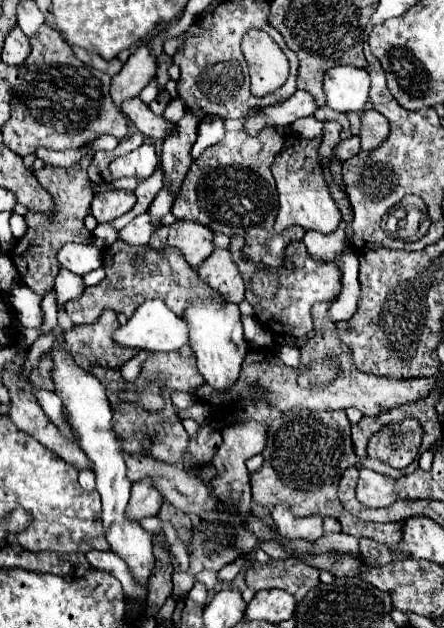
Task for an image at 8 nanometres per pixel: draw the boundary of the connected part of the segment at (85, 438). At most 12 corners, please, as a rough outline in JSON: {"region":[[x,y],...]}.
{"region":[[52,347],[54,385],[94,463],[106,541],[140,585],[154,567],[150,533],[124,511],[122,441],[106,389]]}

